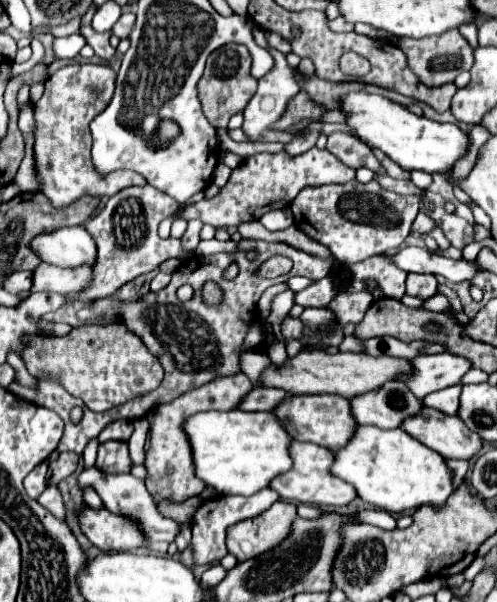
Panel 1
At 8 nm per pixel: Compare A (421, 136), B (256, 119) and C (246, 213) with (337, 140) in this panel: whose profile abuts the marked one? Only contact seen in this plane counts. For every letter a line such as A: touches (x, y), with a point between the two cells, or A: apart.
A: touches (362, 141)
B: apart
C: touches (339, 158)

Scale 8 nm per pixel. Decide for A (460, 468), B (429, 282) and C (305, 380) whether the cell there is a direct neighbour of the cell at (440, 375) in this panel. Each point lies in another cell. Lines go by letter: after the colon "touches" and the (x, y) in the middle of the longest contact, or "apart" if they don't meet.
A: apart
B: apart
C: touches (407, 374)

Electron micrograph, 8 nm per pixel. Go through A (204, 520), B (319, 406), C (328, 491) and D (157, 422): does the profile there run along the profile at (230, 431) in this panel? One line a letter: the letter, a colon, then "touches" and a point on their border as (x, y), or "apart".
A: touches (243, 495)
B: touches (283, 425)
C: touches (289, 468)
D: touches (189, 440)

